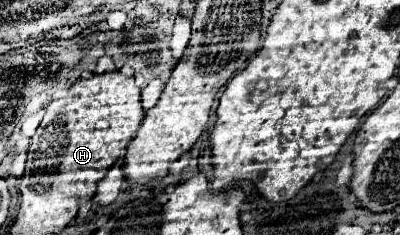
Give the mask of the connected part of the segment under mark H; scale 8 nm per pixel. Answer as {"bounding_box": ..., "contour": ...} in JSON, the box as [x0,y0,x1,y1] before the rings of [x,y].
{"bounding_box":[19,70,145,188],"contour":[[[115,70],[77,80],[63,98],[47,104],[37,132],[29,138],[27,166],[25,174],[19,178],[19,184],[57,184],[65,188],[71,188],[71,184],[97,184],[105,176],[107,168],[123,156],[123,150],[137,132],[143,116],[145,112],[141,106],[141,88],[135,86],[131,76],[123,76],[119,70]]]}

